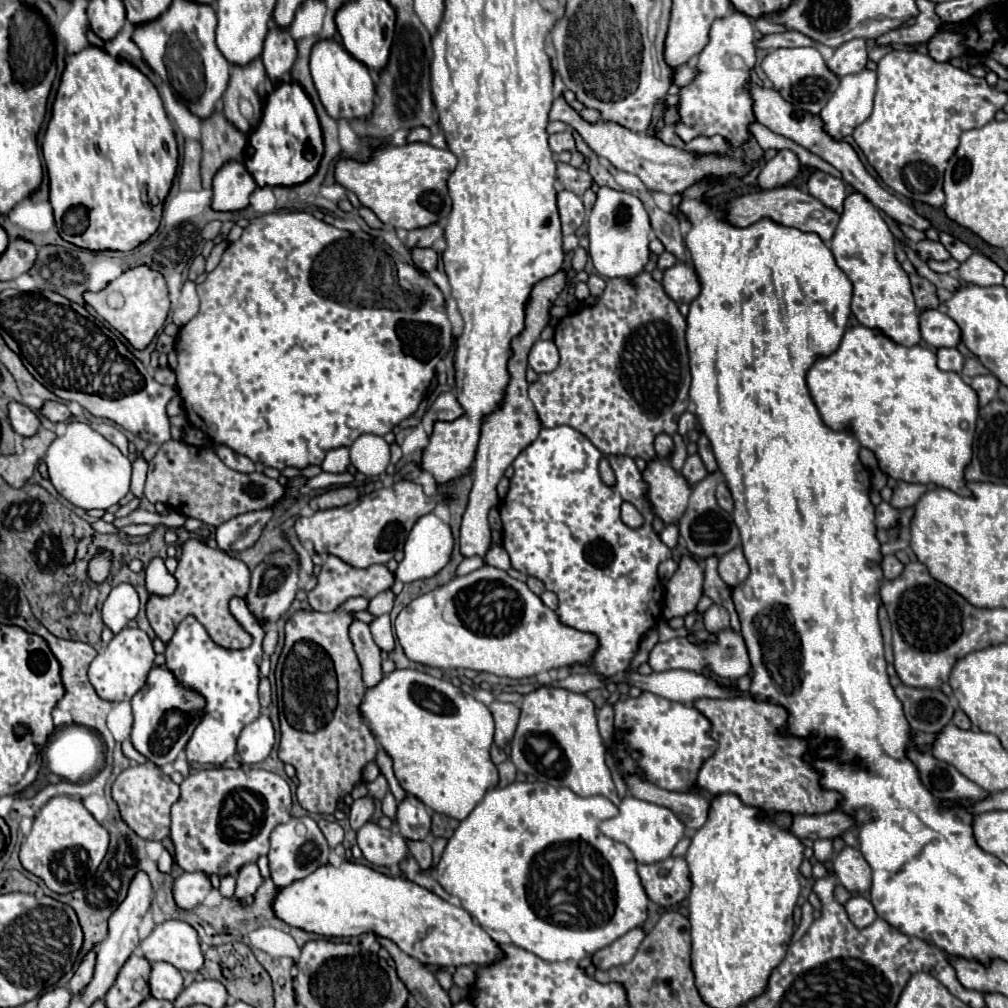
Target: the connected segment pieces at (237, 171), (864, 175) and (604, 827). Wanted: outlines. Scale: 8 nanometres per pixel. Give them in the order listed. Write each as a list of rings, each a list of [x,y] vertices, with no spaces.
[[[226,162],[214,176],[214,210],[242,210],[250,204],[250,194],[256,190],[256,180],[242,162]]]
[[[750,84],[750,96],[752,96],[752,110],[754,110],[754,116],[756,116],[756,120],[758,120],[760,124],[764,124],[766,128],[770,128],[772,132],[776,132],[776,134],[780,134],[780,136],[784,136],[784,138],[790,138],[792,142],[796,142],[796,144],[800,144],[802,148],[810,150],[812,154],[820,156],[824,162],[832,164],[836,170],[840,170],[844,182],[850,184],[854,190],[862,192],[876,208],[884,210],[884,212],[886,212],[888,216],[892,216],[896,222],[900,222],[900,224],[904,224],[904,226],[912,226],[912,228],[922,230],[922,232],[926,232],[926,230],[932,226],[926,218],[922,218],[920,214],[916,214],[908,204],[904,204],[902,200],[898,200],[896,196],[892,196],[890,192],[886,192],[886,190],[866,172],[866,168],[864,168],[864,164],[860,162],[856,150],[854,150],[848,142],[832,138],[832,136],[824,130],[824,122],[822,122],[820,116],[810,114],[810,112],[804,112],[802,108],[790,104],[788,100],[782,98],[780,92],[776,92],[776,90],[770,88],[770,86],[756,86],[756,84]]]
[[[624,796],[620,804],[620,814],[610,820],[604,820],[600,824],[600,830],[608,838],[626,844],[634,854],[636,862],[640,864],[654,864],[654,862],[666,860],[672,854],[678,840],[684,836],[684,824],[678,820],[678,816],[674,816],[674,812],[650,802],[638,800],[634,796]]]

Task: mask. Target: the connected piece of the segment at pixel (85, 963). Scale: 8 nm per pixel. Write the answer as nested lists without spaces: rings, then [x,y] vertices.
[[[90,950],[90,952],[82,958],[78,970],[74,972],[74,976],[72,976],[70,984],[68,984],[68,988],[70,988],[72,994],[82,992],[82,988],[86,988],[86,984],[92,980],[92,974],[94,974],[94,960],[96,960],[96,952],[94,952],[94,950]]]

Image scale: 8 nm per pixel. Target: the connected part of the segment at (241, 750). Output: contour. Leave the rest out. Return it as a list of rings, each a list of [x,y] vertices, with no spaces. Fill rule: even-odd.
[[[266,714],[256,718],[252,724],[242,728],[236,744],[236,754],[240,764],[258,764],[262,762],[274,746],[274,728]]]

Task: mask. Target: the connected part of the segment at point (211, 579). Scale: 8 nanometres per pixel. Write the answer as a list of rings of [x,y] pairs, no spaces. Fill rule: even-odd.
[[[190,538],[190,540],[186,540],[182,544],[182,552],[180,552],[180,558],[178,558],[178,568],[174,572],[174,578],[176,578],[178,586],[176,586],[176,590],[170,596],[150,594],[150,598],[146,602],[148,622],[154,628],[156,636],[164,644],[172,638],[174,630],[178,628],[178,624],[190,614],[200,624],[204,624],[204,628],[208,630],[208,634],[212,636],[212,640],[216,644],[220,644],[224,648],[234,648],[234,650],[250,646],[252,638],[240,628],[240,624],[234,620],[234,616],[228,610],[230,598],[234,598],[234,596],[244,598],[246,596],[246,588],[250,588],[250,582],[246,580],[246,564],[242,560],[226,554],[220,548],[210,548],[198,538]],[[214,624],[216,626],[224,626],[226,624],[228,628],[214,628]]]

